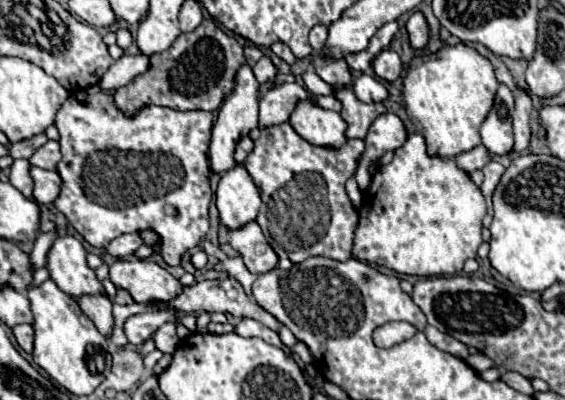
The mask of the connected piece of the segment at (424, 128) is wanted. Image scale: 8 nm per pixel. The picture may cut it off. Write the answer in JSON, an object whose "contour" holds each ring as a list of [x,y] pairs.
{"contour":[[[465,43],[441,47],[429,55],[417,55],[403,79],[403,101],[409,121],[427,141],[429,155],[453,159],[481,145],[479,127],[493,107],[499,81],[487,57]]]}

